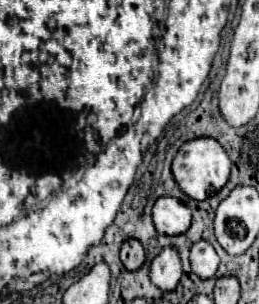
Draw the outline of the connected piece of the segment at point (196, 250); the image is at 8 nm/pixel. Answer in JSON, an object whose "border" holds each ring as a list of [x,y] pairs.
{"border":[[[198,241],[198,243],[192,245],[190,265],[192,265],[192,271],[200,279],[212,279],[216,275],[216,271],[218,271],[220,257],[216,255],[214,247],[208,241]]]}

